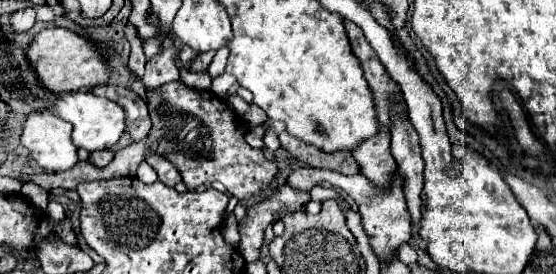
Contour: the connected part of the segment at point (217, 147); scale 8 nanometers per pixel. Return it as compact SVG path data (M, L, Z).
M180 80L160 86L158 90L146 90L146 96L148 96L146 106L152 120L152 130L148 138L144 138L142 142L134 142L124 150L118 150L108 166L98 168L92 162L78 162L78 166L66 172L54 172L54 174L42 172L42 174L23 176L21 183L32 181L50 192L52 188L60 186L74 190L78 182L88 182L88 180L136 176L140 164L146 160L146 154L150 150L152 154L158 154L168 162L174 162L174 166L182 174L184 184L190 190L206 182L222 182L226 190L232 196L236 196L240 202L250 198L260 198L268 190L274 176L278 174L278 164L274 160L268 160L262 154L262 150L252 148L244 140L244 130L242 126L236 124L236 116L226 104L226 100L214 96L212 92L192 90Z

